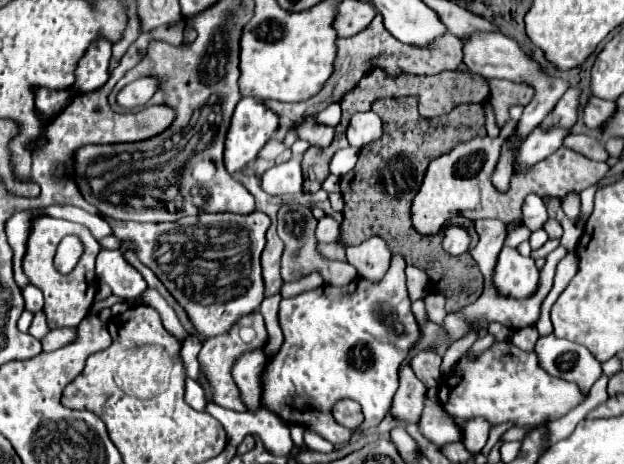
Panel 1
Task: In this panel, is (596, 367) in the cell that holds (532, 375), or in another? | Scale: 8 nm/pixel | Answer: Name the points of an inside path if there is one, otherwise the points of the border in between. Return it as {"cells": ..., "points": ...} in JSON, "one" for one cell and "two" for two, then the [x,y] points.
{"cells":"two","points":[[536,355],[538,366],[545,370],[545,373],[550,374],[554,378],[561,378],[561,381],[573,382],[577,385],[577,389],[580,389]]}

